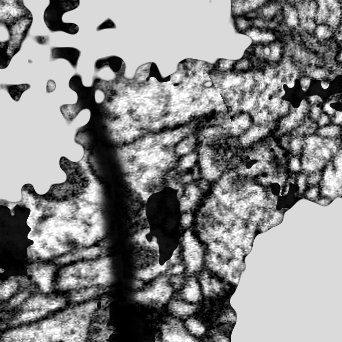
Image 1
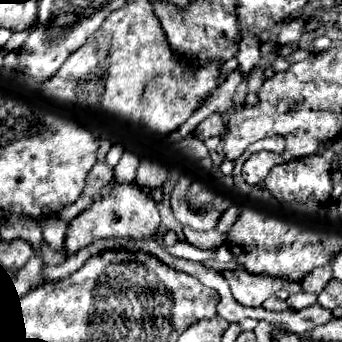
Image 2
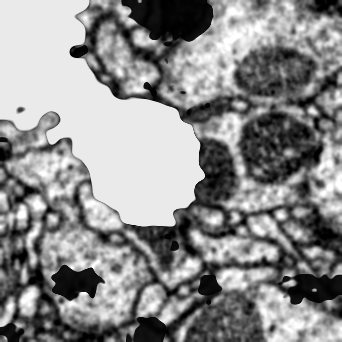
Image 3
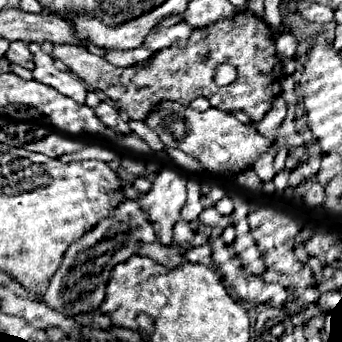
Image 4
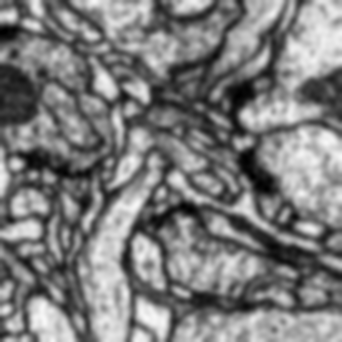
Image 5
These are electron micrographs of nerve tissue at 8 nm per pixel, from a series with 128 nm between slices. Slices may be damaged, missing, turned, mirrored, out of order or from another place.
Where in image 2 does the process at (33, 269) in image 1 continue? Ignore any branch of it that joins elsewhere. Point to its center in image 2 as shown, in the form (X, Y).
(54, 232)

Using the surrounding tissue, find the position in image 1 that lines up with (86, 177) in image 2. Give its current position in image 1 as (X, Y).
(91, 231)

